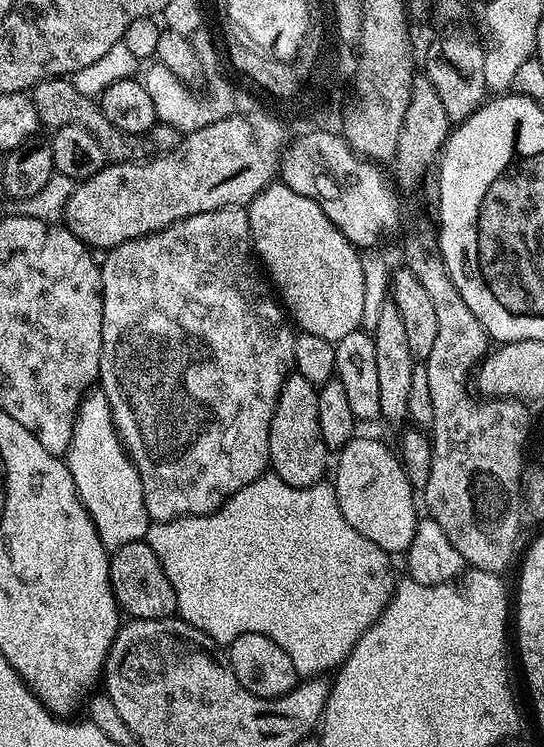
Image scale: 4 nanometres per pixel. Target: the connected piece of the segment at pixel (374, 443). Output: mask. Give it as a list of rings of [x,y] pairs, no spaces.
[[[360,434],[345,448],[339,449],[337,456],[340,457],[334,460],[334,487],[342,518],[346,518],[346,522],[350,522],[362,538],[370,538],[370,542],[382,551],[389,554],[407,553],[418,523],[418,500],[412,497],[414,489],[399,455],[393,449],[391,452],[382,441]]]

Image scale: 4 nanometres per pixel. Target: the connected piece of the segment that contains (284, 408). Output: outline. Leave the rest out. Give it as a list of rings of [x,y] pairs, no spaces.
[[[289,374],[282,382],[274,418],[270,418],[268,462],[275,476],[295,488],[319,484],[325,479],[324,471],[329,471],[330,450],[322,442],[322,430],[318,427],[318,388],[298,374]]]

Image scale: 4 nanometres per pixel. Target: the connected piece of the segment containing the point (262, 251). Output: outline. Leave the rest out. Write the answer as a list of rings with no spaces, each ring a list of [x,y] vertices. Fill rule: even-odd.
[[[273,182],[262,189],[246,207],[255,255],[279,303],[286,309],[295,327],[300,332],[309,332],[333,342],[357,331],[362,322],[362,298],[366,298],[360,252],[356,245],[344,237],[342,230],[338,230],[338,226],[334,226],[334,222],[326,218],[322,206],[318,206],[318,202],[314,202],[309,196],[290,190],[290,186],[282,182]]]

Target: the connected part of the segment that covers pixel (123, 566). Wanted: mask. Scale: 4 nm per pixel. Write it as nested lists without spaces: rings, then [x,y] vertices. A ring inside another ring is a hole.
[[[147,539],[115,549],[108,569],[121,613],[137,620],[167,620],[177,615],[174,586],[170,586],[170,578],[166,578],[166,570],[162,570],[162,562],[158,562],[158,554],[150,550]]]

